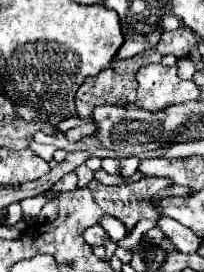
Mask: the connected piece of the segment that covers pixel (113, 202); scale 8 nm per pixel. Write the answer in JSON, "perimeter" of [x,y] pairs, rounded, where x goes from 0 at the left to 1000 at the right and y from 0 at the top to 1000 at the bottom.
{"perimeter":[[[691,654],[583,684],[505,684],[475,662],[436,669],[456,735],[525,787],[583,801],[623,831],[623,853],[642,853],[691,801],[770,801],[770,779],[730,743],[711,750],[711,735],[819,684],[838,684],[828,654]]]}

